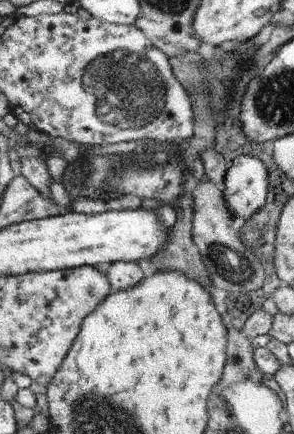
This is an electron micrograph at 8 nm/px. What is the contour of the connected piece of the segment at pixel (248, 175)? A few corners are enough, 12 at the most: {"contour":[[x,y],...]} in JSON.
{"contour":[[235,157],[222,183],[228,209],[249,220],[267,203],[263,161]]}

